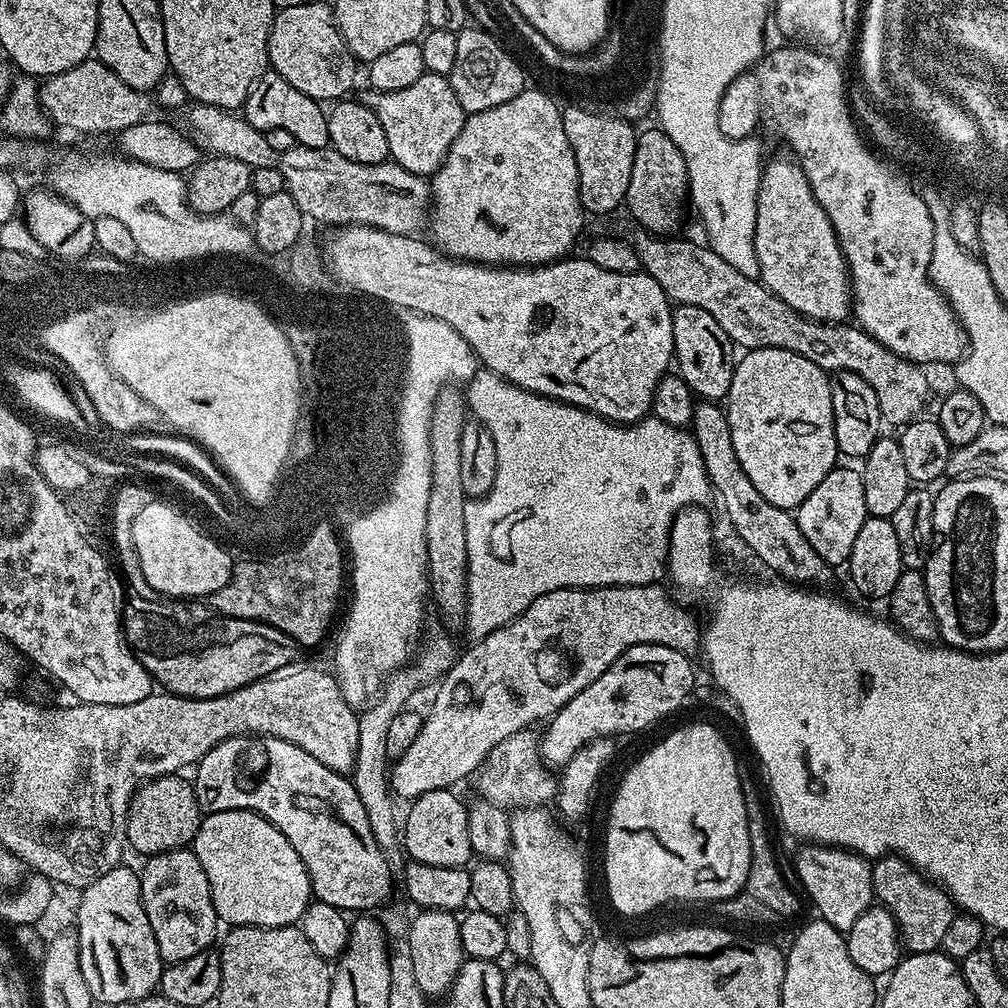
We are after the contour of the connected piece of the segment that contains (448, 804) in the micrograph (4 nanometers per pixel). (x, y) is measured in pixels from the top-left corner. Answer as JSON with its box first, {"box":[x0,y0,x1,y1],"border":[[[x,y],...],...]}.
{"box":[402,788,473,868],"border":[[[447,788],[430,790],[407,805],[408,817],[402,820],[402,848],[408,851],[409,861],[426,866],[463,868],[473,859],[468,810],[465,801],[460,801],[454,793]]]}

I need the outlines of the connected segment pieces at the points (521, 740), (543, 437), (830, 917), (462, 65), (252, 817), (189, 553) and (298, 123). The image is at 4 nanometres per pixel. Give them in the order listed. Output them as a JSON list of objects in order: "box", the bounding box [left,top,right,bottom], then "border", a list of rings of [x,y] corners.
[{"box":[475,730,558,810],"border":[[[532,730],[510,734],[503,742],[498,742],[494,750],[486,754],[475,773],[479,799],[488,800],[494,806],[505,810],[544,806],[556,795],[558,780],[540,759],[540,736]]]},{"box":[462,367,714,641],"border":[[[486,367],[477,370],[474,378],[468,381],[466,404],[471,415],[484,424],[486,430],[490,432],[497,450],[497,477],[494,478],[493,488],[480,499],[469,499],[464,505],[466,554],[468,555],[468,607],[462,620],[463,623],[468,623],[468,632],[472,635],[473,641],[486,638],[486,634],[494,634],[494,630],[505,628],[510,621],[522,614],[522,610],[526,610],[526,606],[530,606],[530,602],[554,590],[642,586],[655,584],[665,579],[668,543],[676,516],[684,508],[707,505],[708,495],[712,496],[714,492],[691,431],[663,424],[655,418],[638,420],[635,424],[614,424],[603,420],[601,416],[594,415],[593,412],[575,408],[573,404],[563,404],[561,400],[552,400],[548,396],[539,396],[530,390],[522,390]]]},{"box":[796,846,873,934],"border":[[[804,846],[796,856],[796,876],[800,879],[799,887],[804,887],[803,895],[812,899],[817,908],[819,919],[830,922],[840,932],[847,934],[858,922],[858,918],[873,907],[872,864],[855,852],[845,852],[843,848],[827,846]]]},{"box":[450,26,525,113],"border":[[[469,26],[457,32],[456,37],[458,51],[450,79],[454,94],[458,94],[458,102],[462,102],[465,113],[502,106],[502,102],[510,102],[510,98],[524,91],[525,69],[502,48],[500,40],[493,33],[484,31],[479,26]]]},{"box":[192,810,312,928],"border":[[[222,810],[207,813],[192,839],[192,853],[206,870],[212,905],[225,925],[252,924],[255,928],[295,925],[312,903],[312,887],[302,858],[282,833],[257,812]]]},{"box":[133,502,232,598],"border":[[[155,502],[146,506],[142,514],[134,519],[133,540],[141,563],[142,574],[154,591],[168,598],[176,596],[204,596],[211,598],[215,592],[222,590],[232,573],[232,559],[226,549],[222,549],[218,542],[212,539],[207,531],[195,528],[182,513],[168,504]]]},{"box":[242,71,328,148],"border":[[[267,71],[258,78],[258,82],[250,90],[242,109],[244,119],[260,132],[270,130],[287,130],[302,147],[327,148],[328,117],[325,109],[317,101],[312,100],[302,90],[294,90],[286,78],[277,72]]]}]

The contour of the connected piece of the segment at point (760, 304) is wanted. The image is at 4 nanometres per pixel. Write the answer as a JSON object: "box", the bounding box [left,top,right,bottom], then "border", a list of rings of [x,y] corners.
{"box":[630,230,928,426],"border":[[[636,230],[633,236],[630,236],[630,243],[636,250],[636,257],[640,260],[640,266],[643,271],[648,273],[650,278],[654,278],[654,282],[658,282],[658,286],[662,286],[662,290],[668,295],[669,301],[673,305],[679,306],[685,304],[686,306],[698,306],[698,310],[706,310],[706,314],[711,314],[714,318],[714,322],[718,322],[718,326],[722,326],[722,330],[726,330],[726,334],[732,339],[733,345],[739,346],[741,349],[751,350],[753,348],[777,348],[778,350],[790,350],[790,354],[802,354],[802,358],[807,358],[810,362],[814,362],[814,366],[818,366],[829,374],[835,374],[838,372],[849,372],[850,374],[858,374],[858,378],[862,378],[862,382],[866,382],[866,386],[870,386],[870,390],[874,390],[874,398],[878,398],[878,410],[880,411],[880,419],[885,425],[896,424],[895,426],[903,426],[905,424],[912,423],[921,415],[920,412],[924,408],[924,403],[928,400],[928,376],[923,367],[919,364],[911,364],[909,360],[906,360],[894,354],[890,350],[886,350],[886,346],[882,346],[880,342],[869,335],[859,326],[853,326],[848,322],[841,323],[825,323],[823,320],[812,320],[810,317],[802,315],[802,313],[795,312],[790,306],[782,300],[782,298],[776,297],[769,288],[764,287],[760,283],[759,279],[747,276],[746,274],[738,274],[738,270],[734,270],[734,266],[730,266],[730,262],[725,262],[723,258],[718,258],[718,254],[714,254],[714,250],[708,247],[707,243],[700,242],[695,244],[692,240],[672,240],[676,238],[669,238],[668,236],[658,236],[650,232],[643,230]]]}

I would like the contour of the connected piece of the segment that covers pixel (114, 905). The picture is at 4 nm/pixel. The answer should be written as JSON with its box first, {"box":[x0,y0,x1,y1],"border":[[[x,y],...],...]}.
{"box":[74,866,166,1006],"border":[[[127,866],[110,870],[110,874],[102,874],[98,882],[80,892],[80,900],[76,906],[74,917],[74,935],[80,945],[80,965],[82,978],[90,990],[93,1001],[97,1005],[115,1006],[118,1002],[134,1002],[153,995],[159,989],[160,976],[166,967],[160,956],[158,942],[154,942],[154,930],[150,930],[150,918],[146,918],[146,910],[140,897],[140,878]]]}

